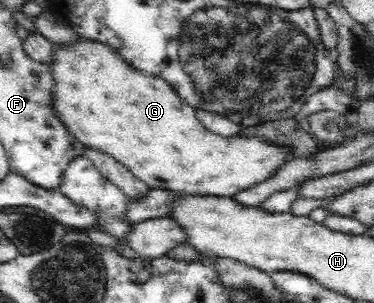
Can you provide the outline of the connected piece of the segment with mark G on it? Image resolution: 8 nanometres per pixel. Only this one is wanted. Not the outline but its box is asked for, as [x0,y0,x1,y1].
[51,38,296,197]

